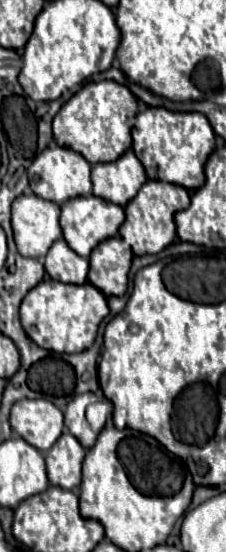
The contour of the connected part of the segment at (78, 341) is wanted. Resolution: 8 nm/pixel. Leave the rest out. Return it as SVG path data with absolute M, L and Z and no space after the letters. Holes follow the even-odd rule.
M45 278L21 302L21 324L25 334L37 344L53 353L73 354L87 350L93 344L99 325L109 314L107 298L91 284L63 284ZM95 300L95 310L87 304Z

